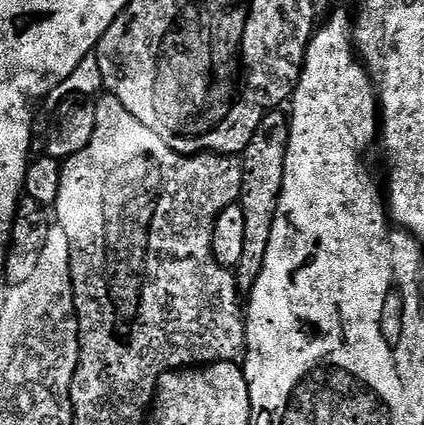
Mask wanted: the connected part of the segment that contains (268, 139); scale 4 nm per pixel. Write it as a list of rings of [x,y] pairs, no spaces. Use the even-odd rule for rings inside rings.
[[[275,111],[260,119],[256,135],[240,155],[242,163],[242,196],[244,211],[244,255],[236,270],[239,290],[248,291],[260,279],[264,267],[264,255],[268,255],[268,239],[272,239],[272,223],[276,219],[276,207],[280,203],[280,191],[284,183],[284,159],[290,138],[290,119],[285,112]]]

